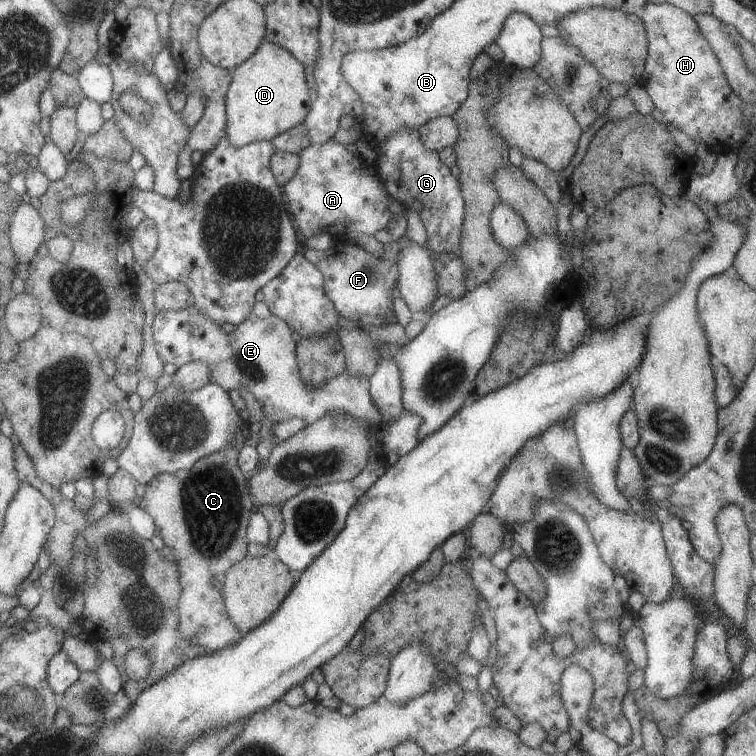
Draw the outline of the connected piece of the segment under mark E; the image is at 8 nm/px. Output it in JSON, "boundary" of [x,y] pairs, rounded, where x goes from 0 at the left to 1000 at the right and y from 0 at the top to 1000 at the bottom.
{"boundary":[[[258,405],[239,410],[213,410],[205,411],[201,426],[201,446],[204,459],[216,480],[229,481],[235,485],[249,479],[269,479],[276,487],[276,500],[279,505],[288,508],[295,516],[323,516],[335,522],[347,540],[349,550],[360,560],[382,556],[384,553],[397,553],[405,562],[417,558],[419,553],[427,553],[427,548],[435,545],[451,545],[467,553],[480,553],[499,565],[505,565],[504,548],[491,532],[488,524],[487,499],[462,497],[454,491],[443,500],[427,505],[425,511],[411,511],[406,513],[396,497],[392,479],[392,451],[389,439],[365,418],[356,417],[352,421],[340,419],[335,413],[311,431],[308,438],[299,440],[290,429],[271,421],[263,415]]]}

